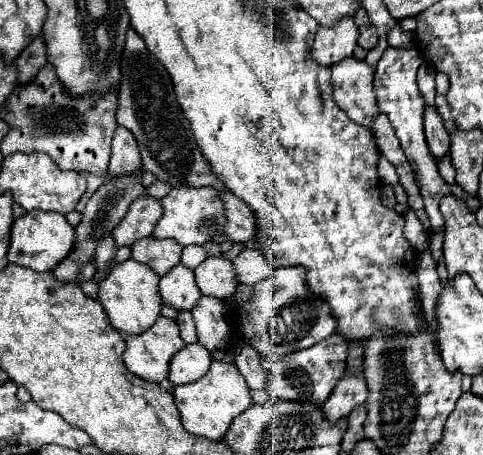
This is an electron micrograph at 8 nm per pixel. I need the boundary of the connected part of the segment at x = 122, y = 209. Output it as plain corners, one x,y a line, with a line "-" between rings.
121,177
121,179
109,179
87,203
85,211
83,211
83,221
75,227
75,249
67,255
67,259
63,263
59,263
59,267
53,271
53,275
59,279
59,281
77,281
77,273
79,269
95,255
95,245
97,241
111,233
111,229
115,229
115,225
119,225
119,221
123,219
123,215
127,213
129,205
143,193
143,183
141,183
141,177

